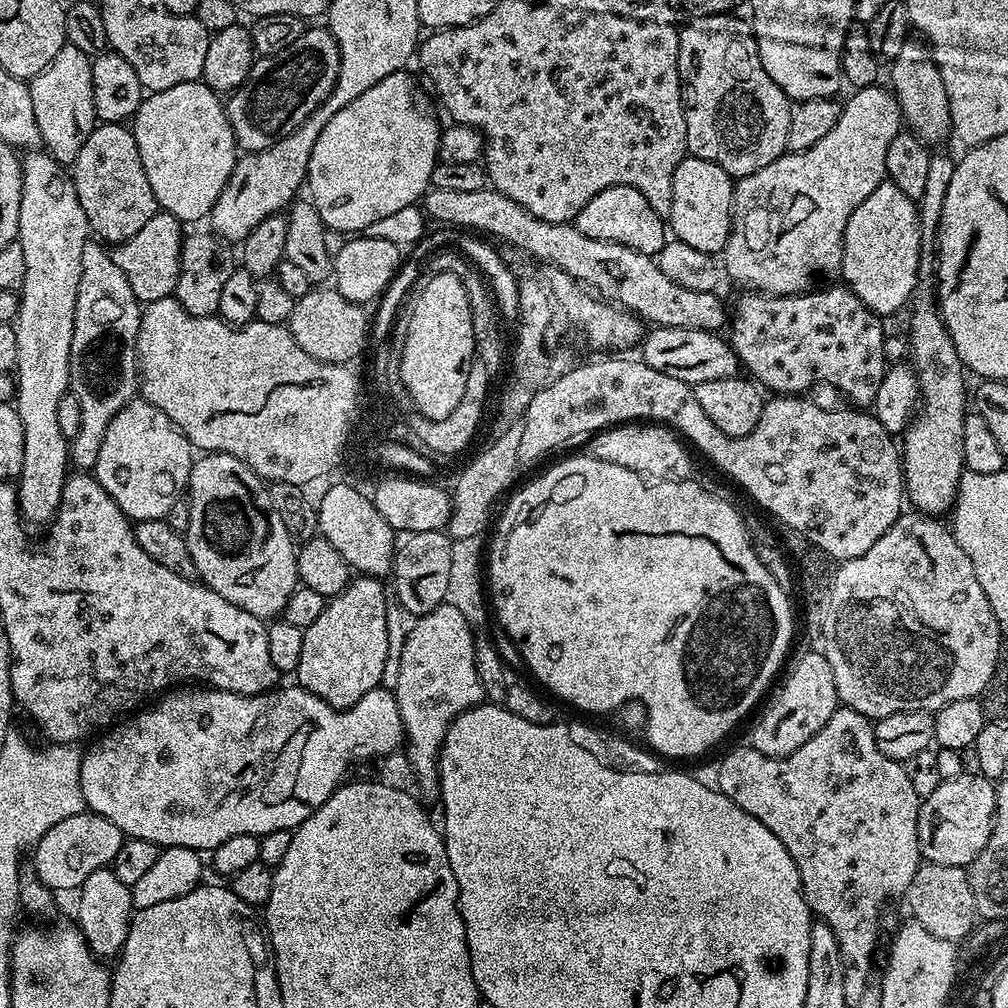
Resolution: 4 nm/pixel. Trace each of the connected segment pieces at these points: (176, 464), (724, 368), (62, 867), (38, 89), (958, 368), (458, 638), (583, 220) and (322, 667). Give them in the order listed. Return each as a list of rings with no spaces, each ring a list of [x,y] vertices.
[[[143,398],[132,400],[125,408],[118,410],[102,438],[102,446],[98,450],[98,462],[94,469],[96,481],[118,502],[118,506],[129,520],[162,520],[176,500],[185,495],[188,479],[192,473],[194,449],[180,429],[150,402]]]
[[[653,327],[639,345],[639,355],[646,366],[654,366],[658,374],[678,378],[695,386],[698,382],[714,382],[714,378],[730,378],[741,371],[740,359],[723,335],[706,330],[682,330],[681,328]]]
[[[87,810],[74,814],[70,818],[62,818],[31,849],[30,859],[34,864],[34,870],[47,888],[53,893],[79,890],[82,882],[94,874],[94,870],[102,870],[109,867],[112,859],[122,850],[125,842],[125,835],[110,818],[102,818],[97,812]]]
[[[67,43],[54,54],[54,62],[33,76],[28,89],[34,102],[34,122],[38,122],[40,143],[59,164],[72,166],[78,152],[98,125],[92,81],[93,57],[82,54],[78,46]]]
[[[944,150],[933,151],[930,155],[930,170],[926,177],[926,187],[922,189],[922,198],[918,202],[920,214],[920,278],[916,281],[916,290],[912,294],[910,309],[912,317],[908,320],[908,344],[912,347],[910,363],[916,371],[916,381],[920,383],[920,399],[918,407],[902,433],[902,467],[904,470],[904,491],[906,500],[915,511],[929,517],[940,518],[951,513],[956,503],[956,491],[960,485],[960,476],[965,472],[962,458],[962,426],[966,409],[970,404],[970,396],[964,393],[964,363],[958,358],[958,350],[954,350],[954,342],[940,317],[934,291],[936,275],[936,235],[942,222],[942,208],[946,203],[946,186],[950,186],[950,178],[954,178],[956,160],[948,157]]]
[[[442,603],[413,624],[416,625],[409,630],[400,648],[394,691],[412,772],[420,779],[422,787],[435,789],[440,747],[444,745],[449,726],[466,710],[481,703],[485,694],[476,669],[477,637],[472,636],[473,625],[468,624],[461,611]]]
[[[610,186],[594,194],[594,198],[590,198],[586,206],[582,206],[574,223],[579,232],[586,234],[586,238],[630,246],[630,250],[638,250],[650,257],[655,257],[666,242],[665,217],[659,216],[654,206],[650,206],[650,202],[646,202],[646,198],[638,190],[634,190],[634,186]]]
[[[363,574],[349,579],[347,586],[325,603],[322,614],[304,629],[295,683],[335,708],[352,708],[362,694],[381,687],[383,671],[390,666],[387,622],[390,596],[380,584],[383,583],[377,577]]]

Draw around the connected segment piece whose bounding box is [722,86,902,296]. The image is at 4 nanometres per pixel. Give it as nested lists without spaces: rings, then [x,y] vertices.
[[[880,87],[855,89],[851,93],[853,95],[852,100],[843,101],[840,117],[834,126],[834,130],[830,130],[830,134],[823,136],[819,142],[814,142],[814,146],[810,146],[801,152],[785,151],[783,156],[780,156],[774,162],[770,162],[770,166],[762,166],[762,170],[758,170],[749,176],[741,176],[735,181],[732,190],[732,229],[722,253],[722,272],[727,279],[729,276],[734,283],[741,284],[741,289],[758,292],[765,296],[798,296],[801,292],[810,292],[827,285],[829,282],[835,281],[832,279],[837,279],[840,276],[846,222],[850,218],[850,214],[854,210],[858,210],[858,206],[862,206],[862,202],[866,202],[866,198],[870,198],[870,194],[874,194],[874,190],[878,190],[880,184],[885,183],[886,146],[890,146],[890,142],[894,142],[896,135],[902,131],[902,117],[898,102],[887,87]]]

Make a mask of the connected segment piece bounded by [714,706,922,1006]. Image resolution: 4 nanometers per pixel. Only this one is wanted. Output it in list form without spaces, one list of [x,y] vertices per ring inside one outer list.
[[[840,706],[837,707],[834,714],[830,714],[830,722],[826,722],[826,726],[822,726],[822,730],[818,730],[818,734],[814,734],[814,738],[810,738],[810,742],[798,746],[798,750],[794,750],[794,754],[767,756],[751,746],[734,749],[721,762],[720,769],[716,772],[714,784],[722,794],[726,794],[726,798],[730,798],[735,804],[742,806],[742,810],[746,810],[751,816],[758,818],[758,822],[762,822],[762,826],[766,826],[766,830],[770,830],[770,834],[774,834],[778,838],[778,842],[782,842],[782,846],[786,846],[790,858],[794,858],[794,862],[798,866],[800,888],[804,892],[804,901],[807,902],[808,909],[812,911],[812,915],[817,921],[830,926],[830,930],[834,932],[834,938],[838,940],[838,950],[842,950],[842,962],[844,963],[842,979],[844,979],[846,1002],[850,1006],[862,1002],[862,994],[866,994],[866,990],[873,983],[872,959],[876,956],[876,943],[880,940],[880,919],[883,918],[884,911],[887,910],[891,900],[896,900],[899,896],[901,899],[907,893],[910,882],[922,863],[920,843],[918,842],[918,810],[922,797],[915,792],[903,763],[899,760],[886,758],[886,754],[882,754],[882,750],[878,750],[878,742],[874,738],[873,721],[858,714],[858,710]]]

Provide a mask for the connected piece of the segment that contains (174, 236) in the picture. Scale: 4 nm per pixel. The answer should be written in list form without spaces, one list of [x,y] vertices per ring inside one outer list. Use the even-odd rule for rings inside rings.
[[[160,210],[146,222],[142,230],[138,230],[133,237],[117,243],[111,249],[118,270],[126,274],[126,282],[130,282],[130,290],[134,290],[137,300],[147,302],[173,295],[180,269],[180,245],[184,243],[185,238],[185,233],[180,232],[180,228],[181,221]]]

